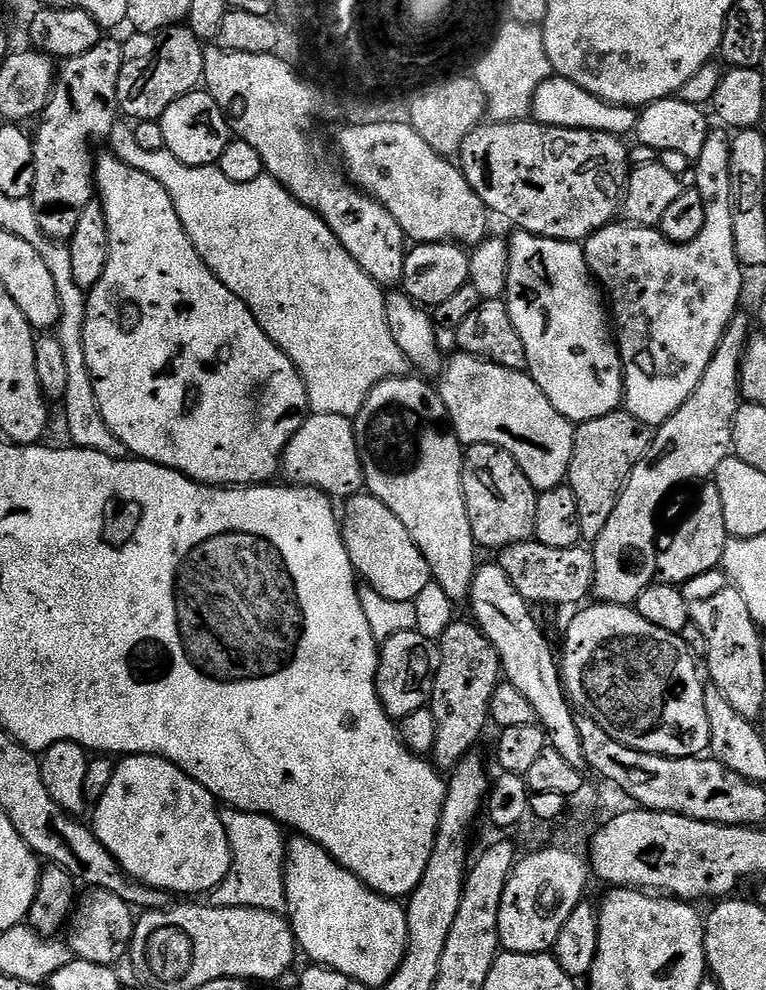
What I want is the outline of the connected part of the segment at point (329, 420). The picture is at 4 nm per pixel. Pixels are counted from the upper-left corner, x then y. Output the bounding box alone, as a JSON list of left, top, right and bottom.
[282,412,364,498]

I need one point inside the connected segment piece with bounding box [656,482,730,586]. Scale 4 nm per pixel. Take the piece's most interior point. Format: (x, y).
(697, 545)

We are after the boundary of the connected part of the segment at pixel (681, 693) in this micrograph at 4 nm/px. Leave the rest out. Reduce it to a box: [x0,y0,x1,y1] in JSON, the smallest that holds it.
[559,602,710,758]

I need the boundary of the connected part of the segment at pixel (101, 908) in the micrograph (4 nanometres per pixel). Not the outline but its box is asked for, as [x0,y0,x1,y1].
[66,887,136,965]

